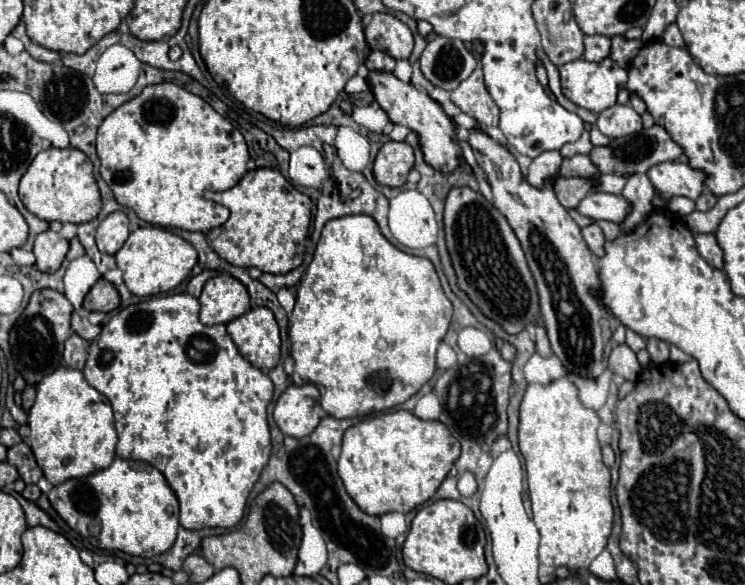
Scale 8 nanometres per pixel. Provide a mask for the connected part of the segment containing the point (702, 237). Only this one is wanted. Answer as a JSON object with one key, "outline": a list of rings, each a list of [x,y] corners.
{"outline":[[[698,234],[698,236],[696,236],[696,248],[698,248],[700,256],[702,256],[710,266],[722,270],[722,264],[724,264],[722,256],[724,256],[724,254],[722,254],[722,248],[718,246],[714,234]]]}

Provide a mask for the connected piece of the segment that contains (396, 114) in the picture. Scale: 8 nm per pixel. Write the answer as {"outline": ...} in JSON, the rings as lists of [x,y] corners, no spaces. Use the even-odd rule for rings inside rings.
{"outline":[[[370,70],[368,72],[368,82],[370,82],[370,90],[372,90],[376,102],[388,114],[390,122],[408,126],[410,130],[414,130],[420,136],[424,160],[430,166],[438,168],[440,172],[452,172],[456,166],[460,166],[460,162],[462,162],[462,148],[452,138],[454,122],[444,114],[444,110],[440,108],[438,102],[434,102],[424,90],[416,90],[412,84],[406,84],[406,82],[398,80],[392,72]]]}

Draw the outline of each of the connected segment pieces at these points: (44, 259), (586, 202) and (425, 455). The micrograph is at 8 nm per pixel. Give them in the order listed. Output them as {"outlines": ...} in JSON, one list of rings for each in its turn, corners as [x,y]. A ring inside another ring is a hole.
{"outlines":[[[[54,230],[42,232],[34,242],[36,268],[42,272],[56,272],[68,252],[68,240]]],[[[590,192],[578,206],[576,210],[592,220],[610,220],[620,224],[626,214],[630,212],[630,204],[616,194],[606,194],[606,192]]],[[[412,412],[373,414],[350,426],[342,440],[338,474],[350,498],[370,516],[410,512],[438,490],[460,456],[460,444],[442,422],[426,422]]]]}

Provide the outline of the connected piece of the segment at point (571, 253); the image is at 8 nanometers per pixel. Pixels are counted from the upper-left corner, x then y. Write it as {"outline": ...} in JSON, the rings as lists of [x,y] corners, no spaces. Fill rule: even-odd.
{"outline":[[[472,130],[468,136],[468,144],[474,150],[478,166],[490,180],[494,206],[510,222],[514,234],[522,244],[528,266],[536,278],[540,312],[554,354],[562,360],[568,372],[576,372],[580,376],[600,376],[606,370],[608,356],[612,352],[612,340],[604,336],[602,324],[616,324],[616,320],[600,304],[600,298],[590,292],[600,288],[594,256],[582,240],[580,226],[570,218],[568,210],[562,208],[562,204],[558,204],[558,198],[554,196],[556,178],[590,176],[598,172],[598,168],[590,162],[588,156],[578,154],[572,158],[564,158],[558,174],[554,178],[548,178],[542,188],[534,188],[524,180],[516,156],[506,146],[492,140],[486,132]]]}

